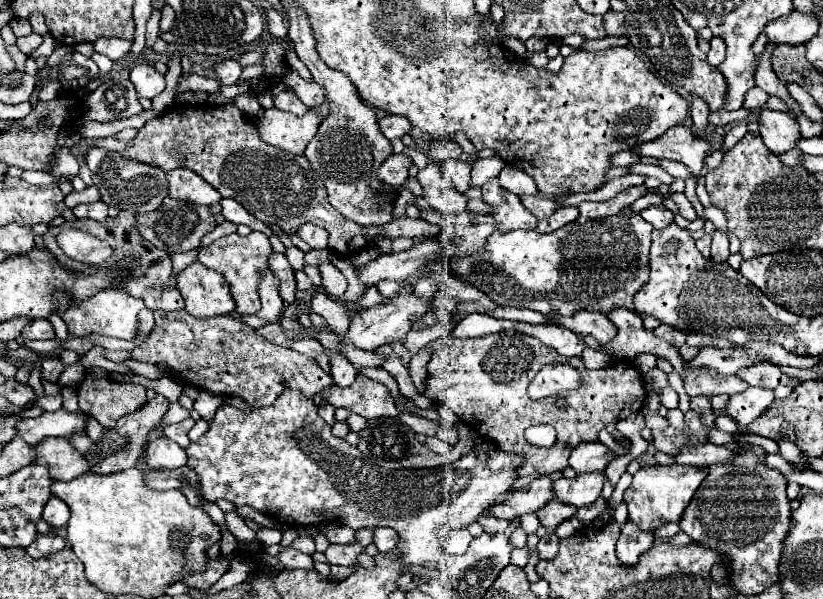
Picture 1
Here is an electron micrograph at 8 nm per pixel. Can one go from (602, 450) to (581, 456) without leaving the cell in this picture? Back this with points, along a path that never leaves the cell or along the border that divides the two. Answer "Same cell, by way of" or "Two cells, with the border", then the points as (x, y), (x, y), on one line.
Same cell, by way of (591, 452)

